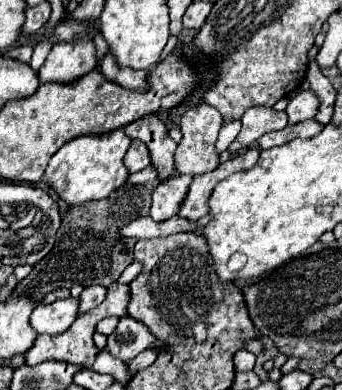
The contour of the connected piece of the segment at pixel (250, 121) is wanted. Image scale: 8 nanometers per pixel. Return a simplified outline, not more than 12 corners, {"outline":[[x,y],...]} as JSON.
{"outline":[[253,106],[229,146],[237,154],[263,134],[287,126],[285,112]]}

